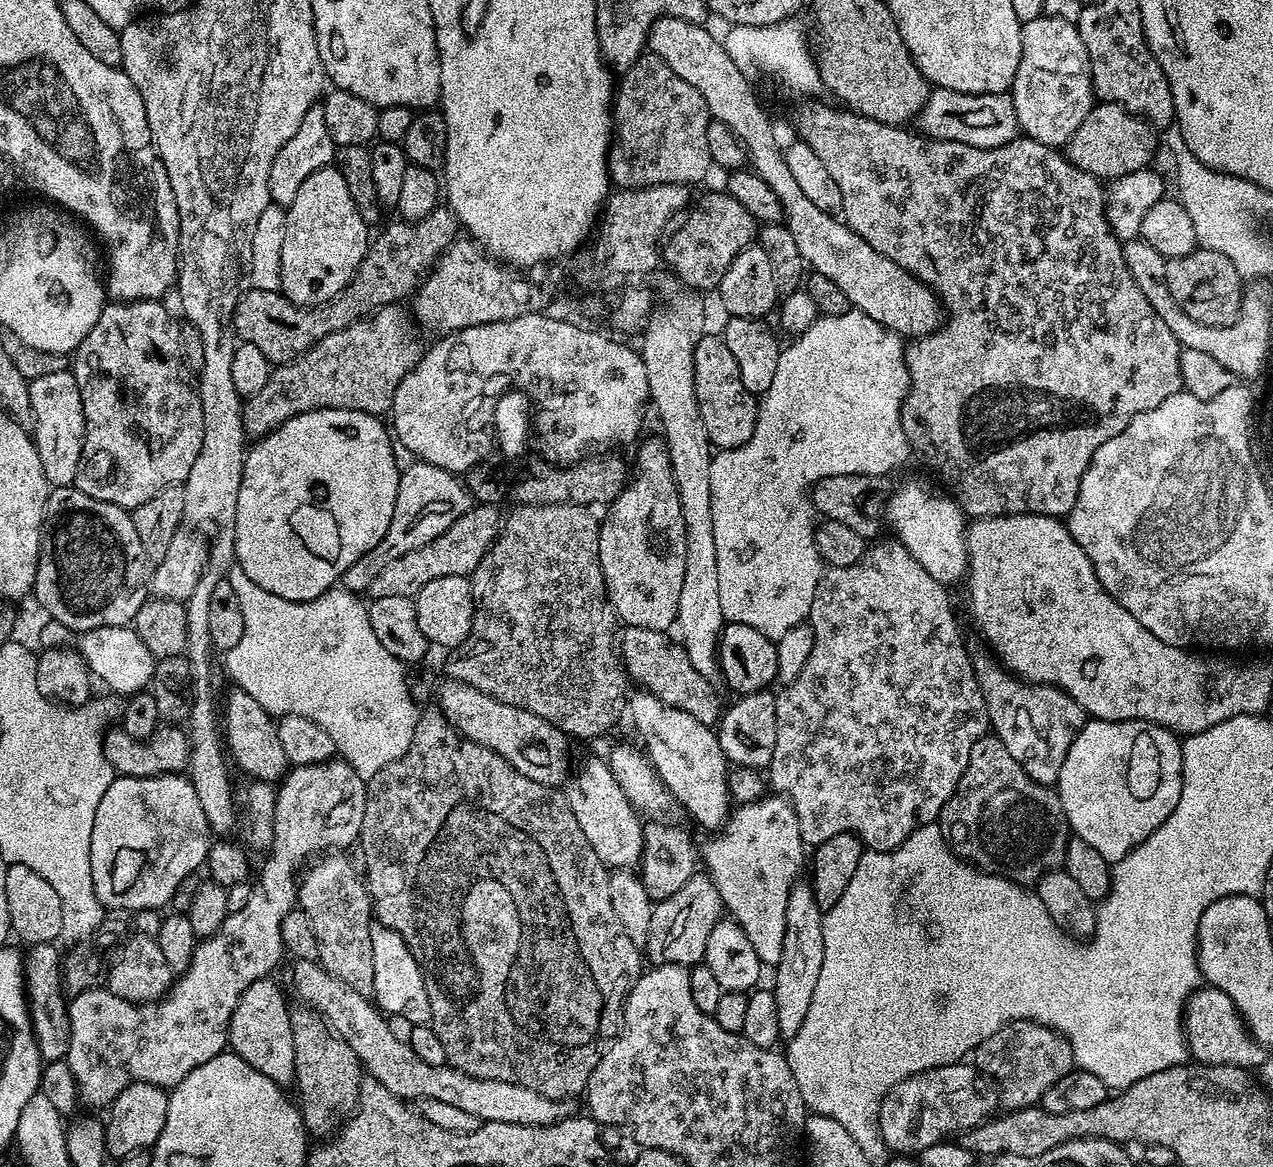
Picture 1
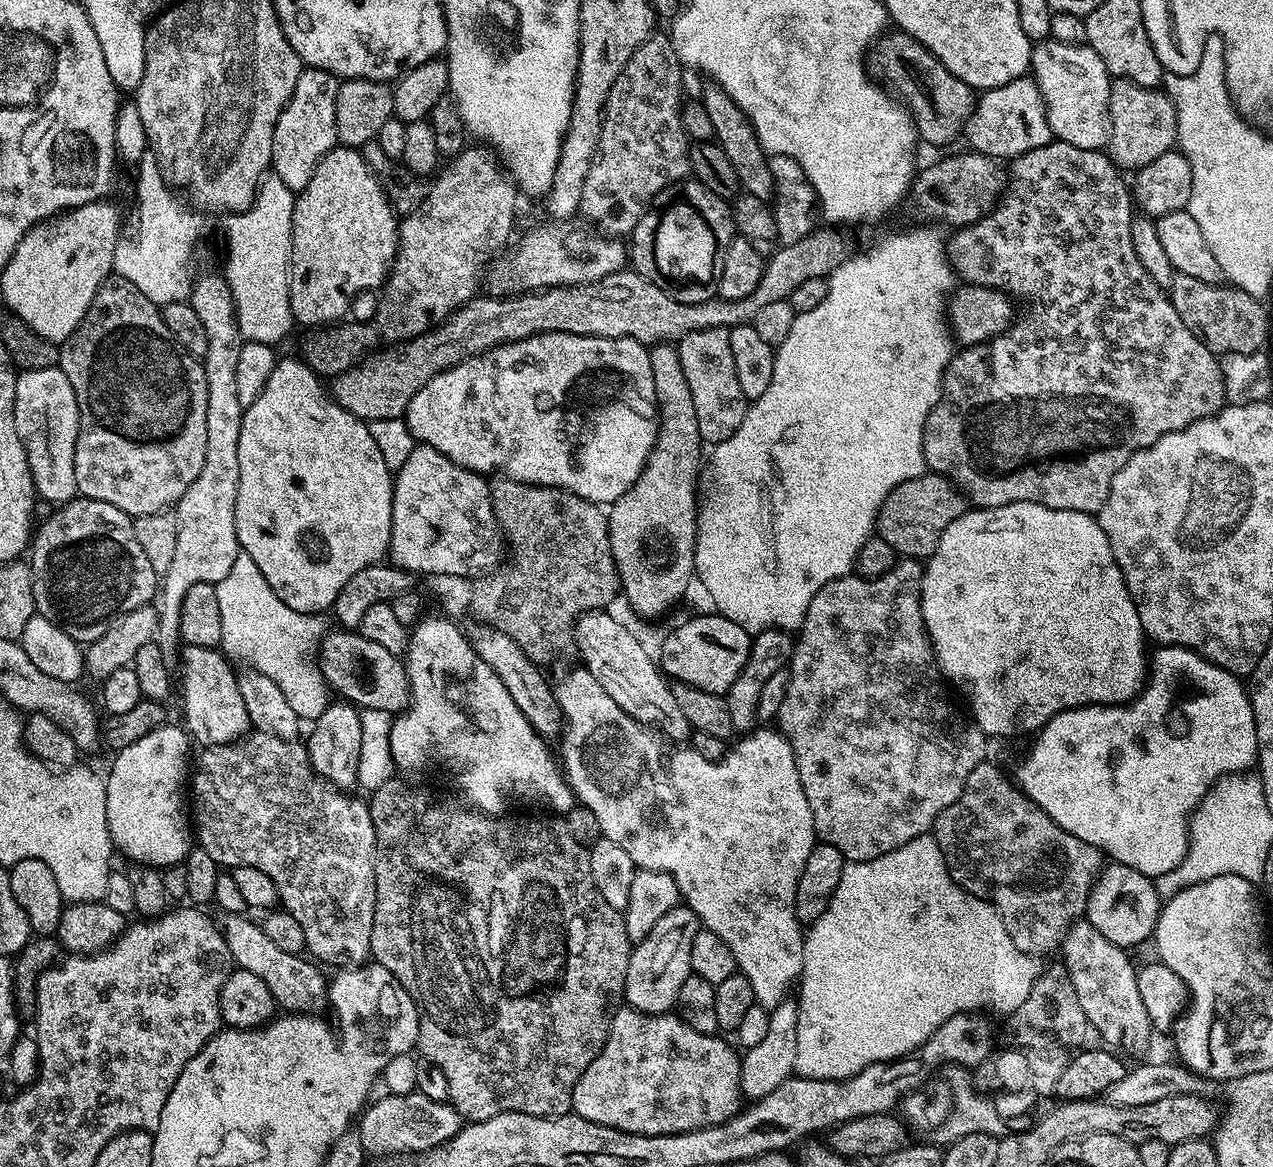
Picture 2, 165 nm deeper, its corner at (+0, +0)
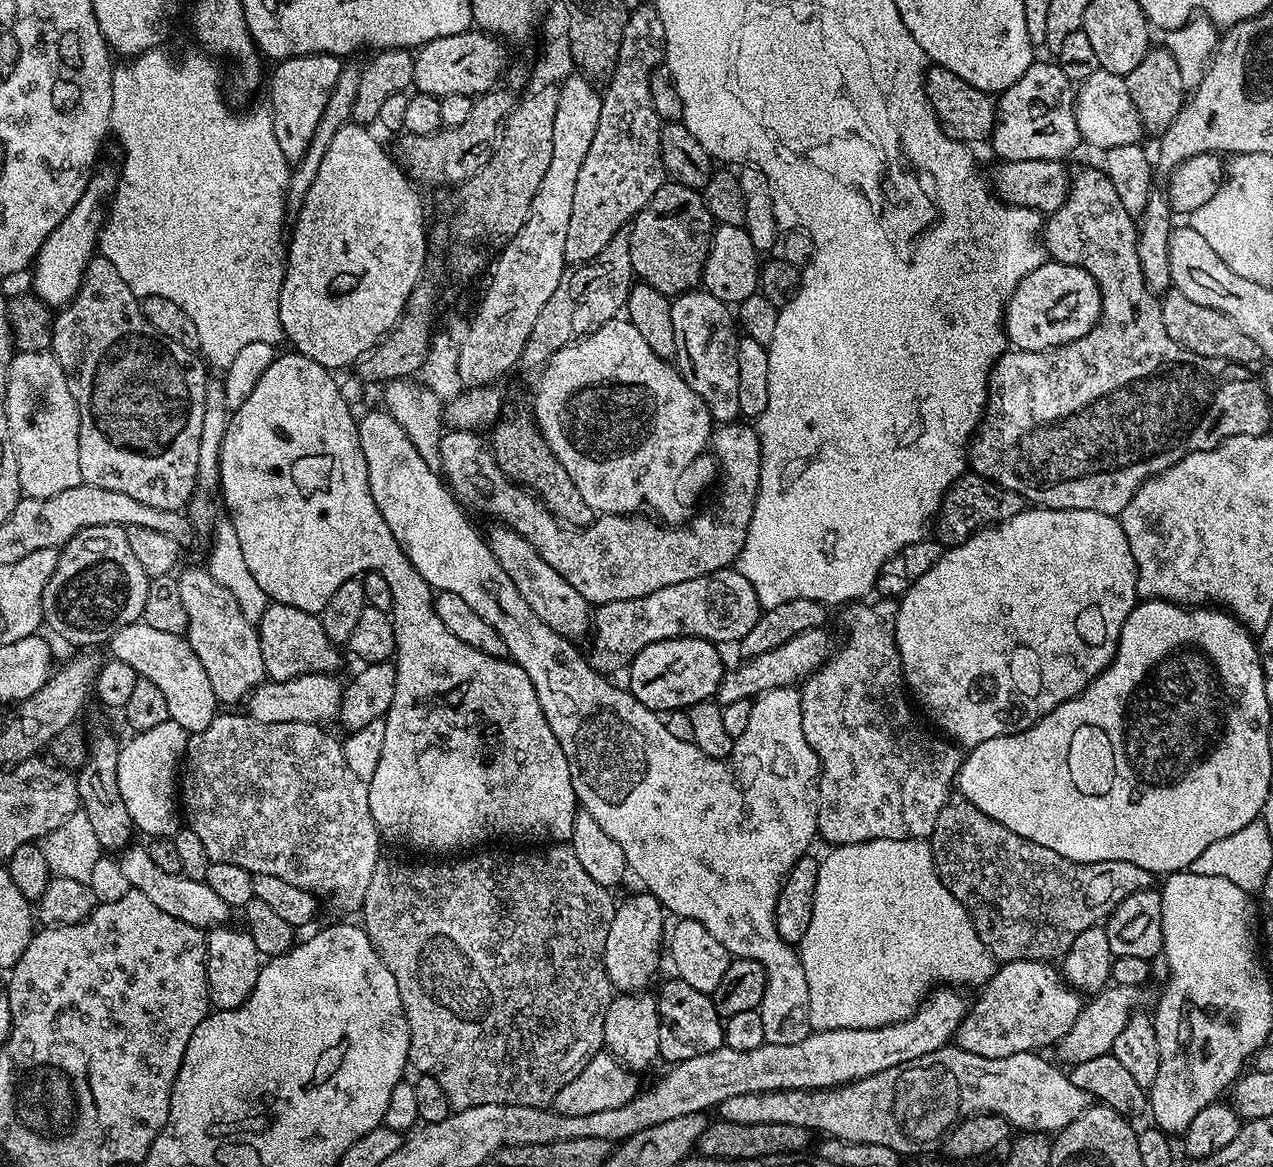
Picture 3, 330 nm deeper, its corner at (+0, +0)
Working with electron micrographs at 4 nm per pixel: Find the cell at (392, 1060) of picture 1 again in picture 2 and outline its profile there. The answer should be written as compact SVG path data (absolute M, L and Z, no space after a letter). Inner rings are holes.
M228 914L223 917L222 931L228 949L232 954L233 965L242 970L250 970L250 974L262 978L276 999L277 1005L288 1014L312 1014L316 1008L326 1004L326 976L320 973L321 965L311 959L304 960L303 955L286 954L286 950L278 950L278 946L264 933L263 927L256 924L244 914Z

